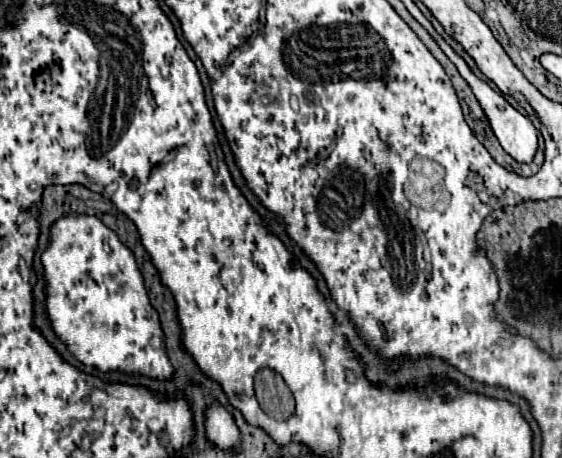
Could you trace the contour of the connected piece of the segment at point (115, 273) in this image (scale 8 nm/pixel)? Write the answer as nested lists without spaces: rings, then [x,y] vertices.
[[[63,217],[53,225],[53,237],[47,251],[41,255],[47,279],[47,311],[51,315],[51,327],[65,341],[69,351],[85,365],[95,365],[99,371],[127,371],[141,373],[153,379],[169,379],[173,367],[165,355],[163,331],[159,317],[153,311],[143,277],[137,269],[133,253],[123,247],[115,233],[109,231],[95,217]]]

